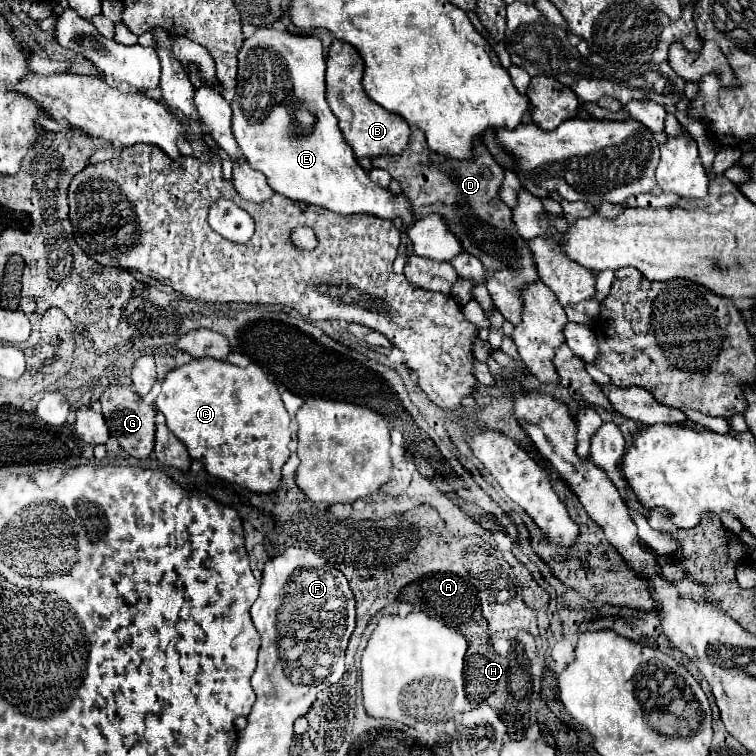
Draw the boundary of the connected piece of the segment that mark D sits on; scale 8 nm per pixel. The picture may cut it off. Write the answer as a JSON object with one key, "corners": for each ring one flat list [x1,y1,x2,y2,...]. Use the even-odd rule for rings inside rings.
{"corners":[[414,130,410,144,402,154,372,158,376,168,384,168,402,186,410,198,416,218,440,214,450,230,462,240,466,252,474,254,486,270,486,288,492,294,498,312,518,326,522,322,522,288,538,280,534,256,528,242,518,234,512,222,512,210,498,198,498,188,504,180,504,168,492,158,486,146,474,148,472,160,450,160,428,150,422,130]]}

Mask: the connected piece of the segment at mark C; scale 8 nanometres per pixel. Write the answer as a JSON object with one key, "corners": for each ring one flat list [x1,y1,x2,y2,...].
{"corners":[[214,358,192,360,168,372,156,398,156,408,166,416,166,424,176,434,176,438,184,442,190,458,200,460,210,476,238,484,258,494,268,494,278,488,280,470,290,456,290,416,282,404,277,383,268,380,266,372,260,366,250,364,246,368,240,368]]}

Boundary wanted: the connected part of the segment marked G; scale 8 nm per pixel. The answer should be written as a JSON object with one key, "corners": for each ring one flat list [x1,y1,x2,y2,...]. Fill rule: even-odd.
{"corners":[[108,386,100,396,100,404,102,404,102,414,110,428,110,434,118,440,118,444,130,456,146,460,154,450,156,408,144,404,142,398,136,392,132,392,132,388,128,388,128,386]]}

